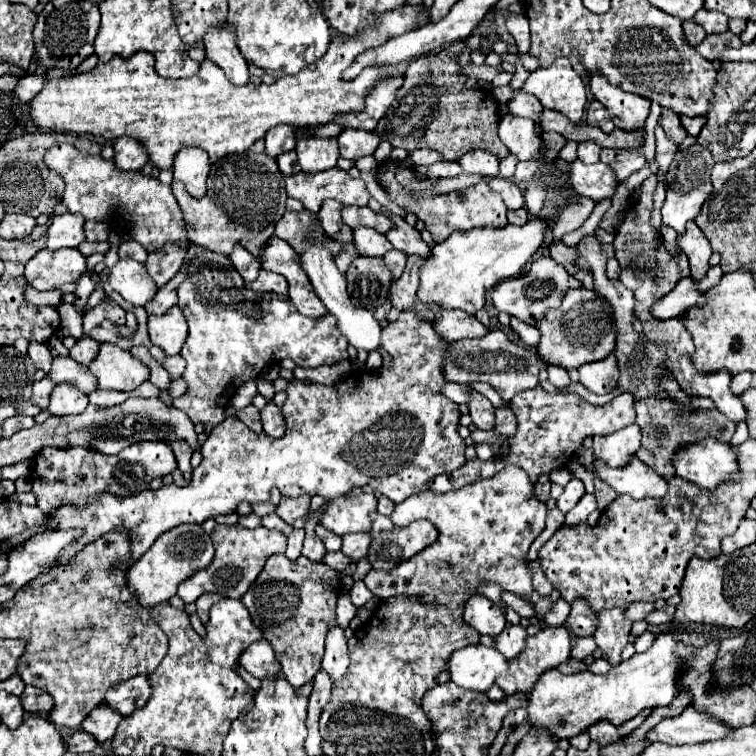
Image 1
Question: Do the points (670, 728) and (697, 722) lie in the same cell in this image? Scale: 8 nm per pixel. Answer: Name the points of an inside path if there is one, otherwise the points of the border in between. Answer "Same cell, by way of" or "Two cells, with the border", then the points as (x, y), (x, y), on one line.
Same cell, by way of (684, 724)

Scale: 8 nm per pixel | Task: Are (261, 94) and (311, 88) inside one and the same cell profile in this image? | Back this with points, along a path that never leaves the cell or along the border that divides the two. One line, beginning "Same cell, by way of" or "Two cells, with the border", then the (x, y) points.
Same cell, by way of (285, 92)

